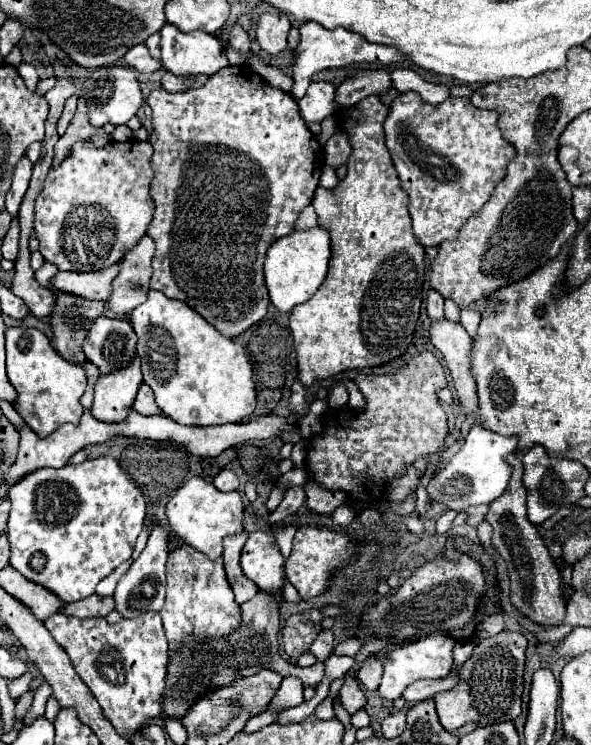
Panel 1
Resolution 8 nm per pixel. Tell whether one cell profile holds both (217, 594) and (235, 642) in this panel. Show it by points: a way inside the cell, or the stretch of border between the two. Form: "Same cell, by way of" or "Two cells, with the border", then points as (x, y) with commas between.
Two cells, with the border (192, 636), (197, 638), (208, 638), (209, 636), (226, 636), (227, 634), (233, 633), (240, 626), (241, 623), (240, 606)

